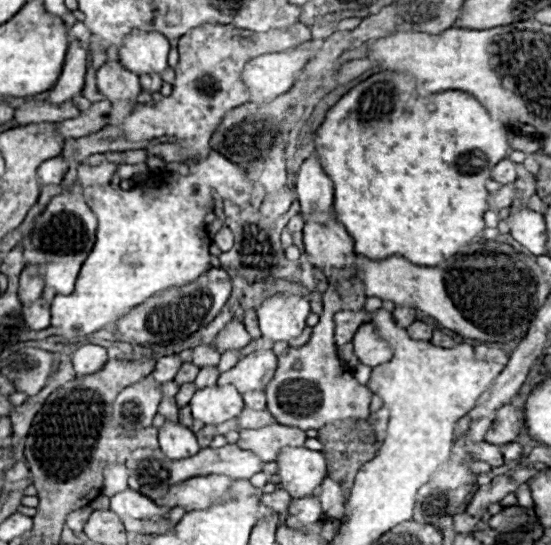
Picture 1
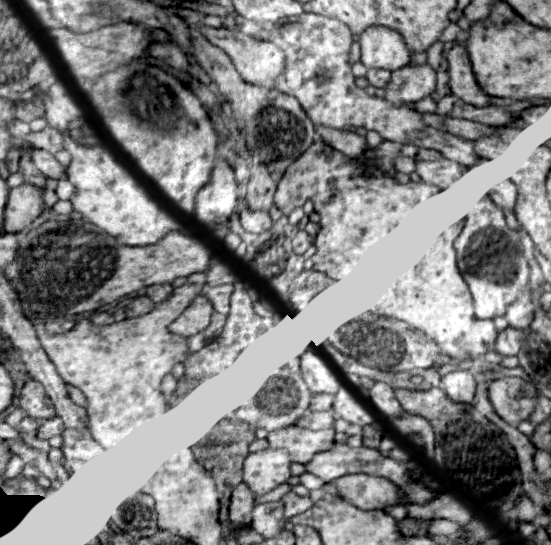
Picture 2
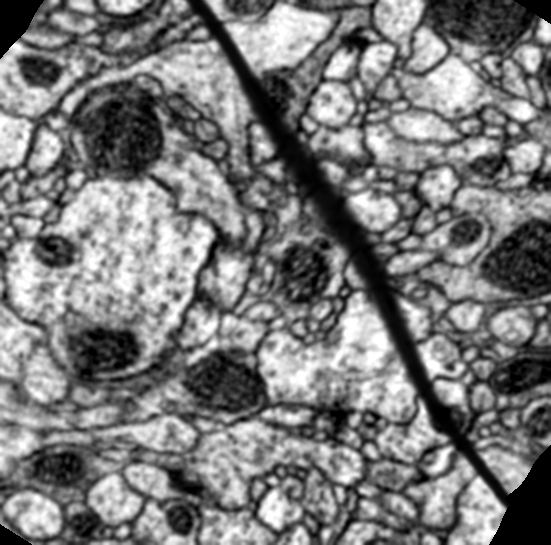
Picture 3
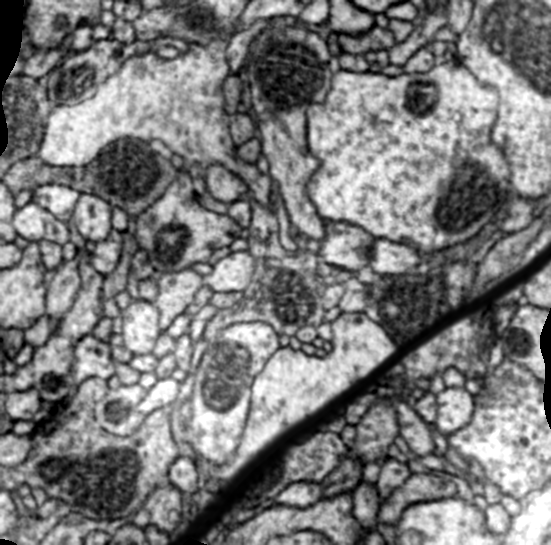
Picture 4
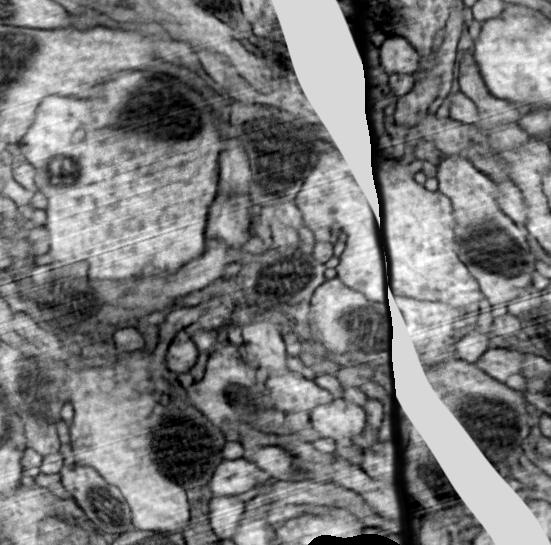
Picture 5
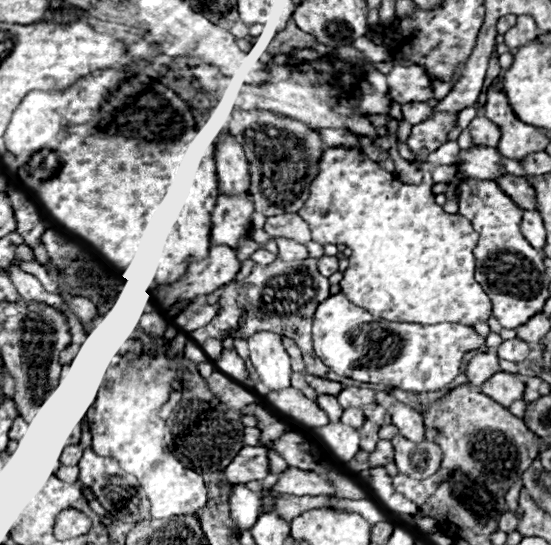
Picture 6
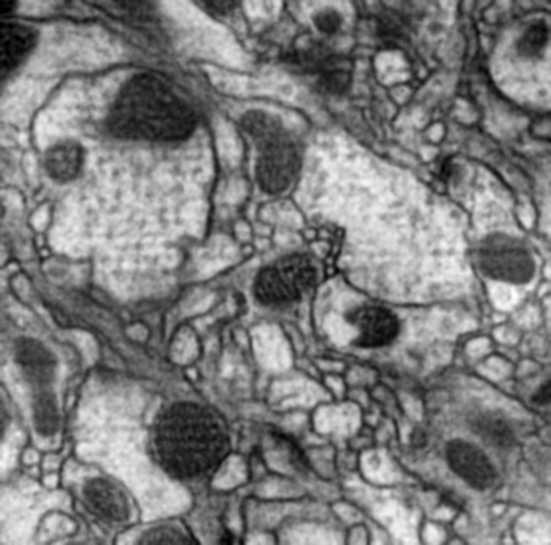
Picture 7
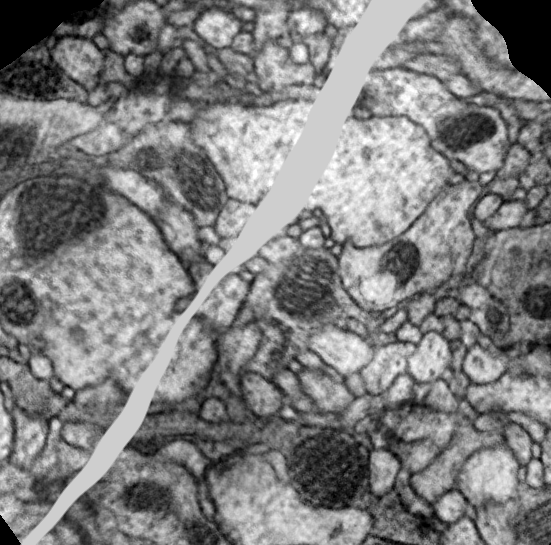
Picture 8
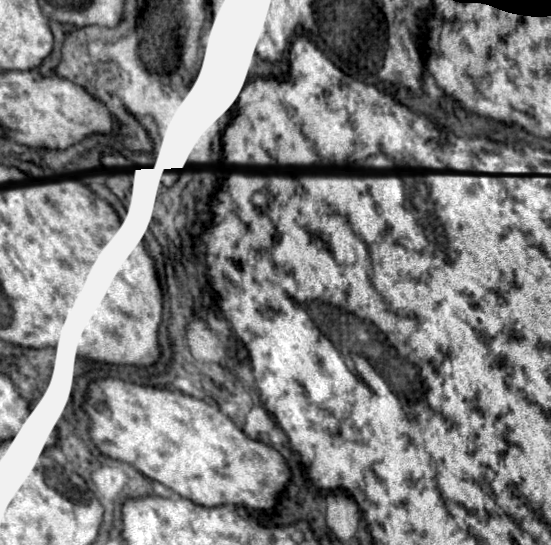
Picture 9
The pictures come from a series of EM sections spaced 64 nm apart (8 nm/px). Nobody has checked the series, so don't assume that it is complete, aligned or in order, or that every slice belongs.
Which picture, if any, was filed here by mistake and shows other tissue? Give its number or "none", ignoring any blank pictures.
9

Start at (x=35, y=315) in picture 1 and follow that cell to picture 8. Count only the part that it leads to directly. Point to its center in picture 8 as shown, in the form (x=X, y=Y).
(x=505, y=188)

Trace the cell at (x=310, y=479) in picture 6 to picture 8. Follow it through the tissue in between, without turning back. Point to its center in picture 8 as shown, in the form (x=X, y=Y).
(x=415, y=458)

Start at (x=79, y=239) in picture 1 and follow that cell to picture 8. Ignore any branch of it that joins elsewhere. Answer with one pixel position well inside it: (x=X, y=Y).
(x=474, y=134)

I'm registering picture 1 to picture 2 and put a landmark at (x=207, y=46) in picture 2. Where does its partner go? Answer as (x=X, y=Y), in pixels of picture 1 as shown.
(x=325, y=57)

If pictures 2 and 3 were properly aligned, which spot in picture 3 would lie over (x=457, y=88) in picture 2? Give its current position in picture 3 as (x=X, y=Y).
(x=353, y=529)

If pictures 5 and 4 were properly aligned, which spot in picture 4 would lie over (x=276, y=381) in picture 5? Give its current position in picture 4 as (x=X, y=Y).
(x=186, y=277)

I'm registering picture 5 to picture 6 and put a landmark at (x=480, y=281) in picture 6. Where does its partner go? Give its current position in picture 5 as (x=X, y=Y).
(x=466, y=262)

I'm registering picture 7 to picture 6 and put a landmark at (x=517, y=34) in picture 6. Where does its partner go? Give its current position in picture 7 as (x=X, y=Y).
(x=494, y=11)

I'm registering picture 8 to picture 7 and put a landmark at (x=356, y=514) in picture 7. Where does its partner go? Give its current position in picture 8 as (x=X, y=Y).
(x=499, y=417)

